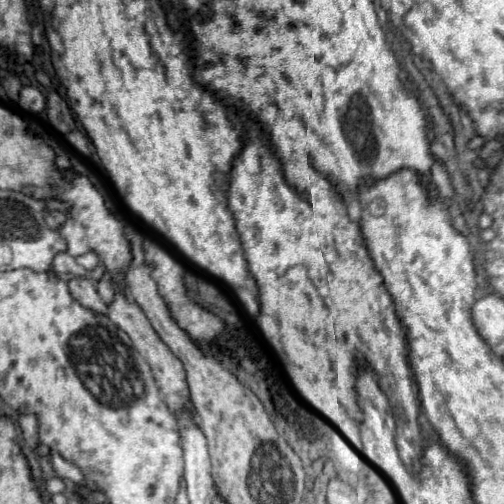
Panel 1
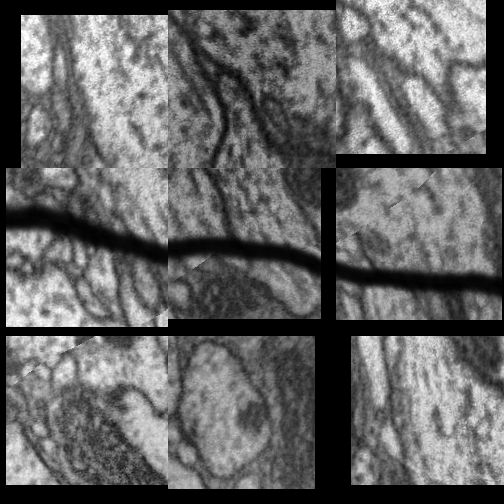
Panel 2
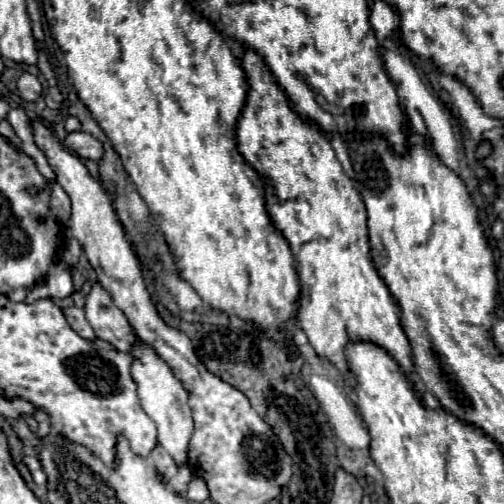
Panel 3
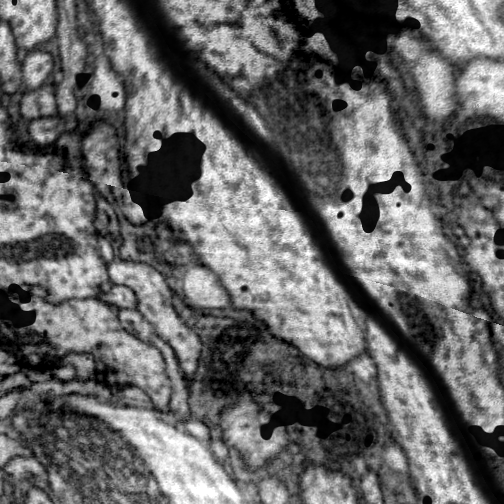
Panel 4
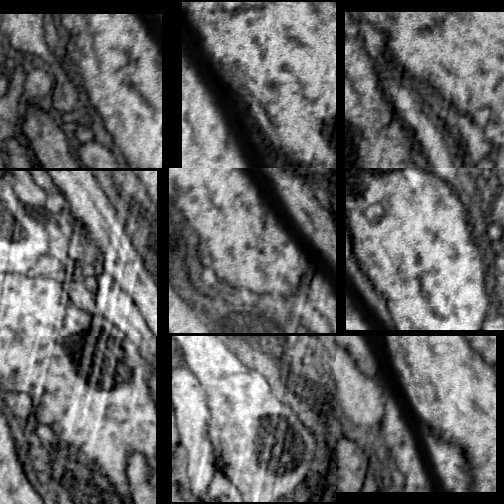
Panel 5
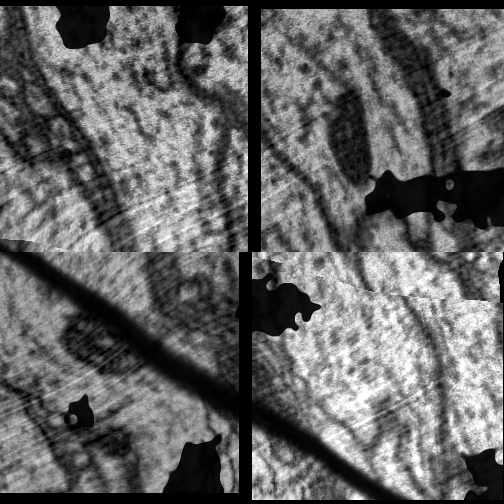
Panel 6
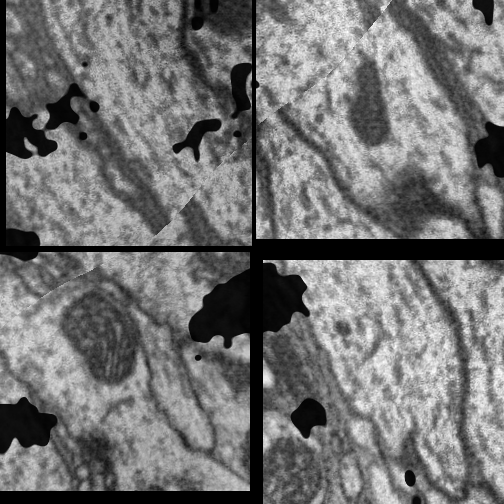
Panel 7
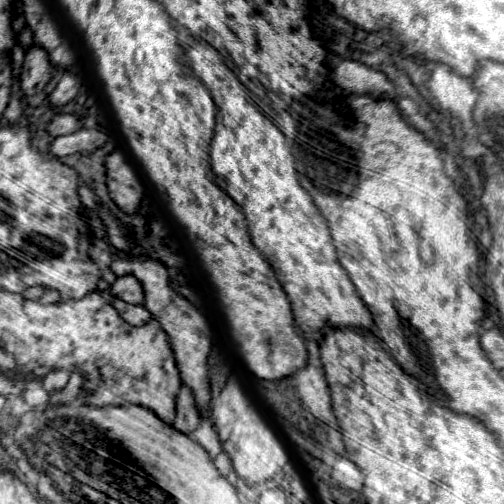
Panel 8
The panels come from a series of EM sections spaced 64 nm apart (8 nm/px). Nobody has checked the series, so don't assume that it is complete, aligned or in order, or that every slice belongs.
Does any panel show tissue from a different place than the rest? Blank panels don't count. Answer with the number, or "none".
none

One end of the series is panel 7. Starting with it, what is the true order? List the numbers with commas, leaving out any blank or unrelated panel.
7, 6, 1, 5, 3, 2, 8, 4

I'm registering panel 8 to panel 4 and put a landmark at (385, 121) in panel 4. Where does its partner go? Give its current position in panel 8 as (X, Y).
(399, 114)

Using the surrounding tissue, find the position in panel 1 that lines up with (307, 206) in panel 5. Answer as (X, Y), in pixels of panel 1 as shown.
(332, 197)

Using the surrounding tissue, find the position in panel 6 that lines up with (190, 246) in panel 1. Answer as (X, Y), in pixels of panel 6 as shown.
(174, 228)

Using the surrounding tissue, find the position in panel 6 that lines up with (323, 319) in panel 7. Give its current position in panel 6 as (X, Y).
(301, 353)

